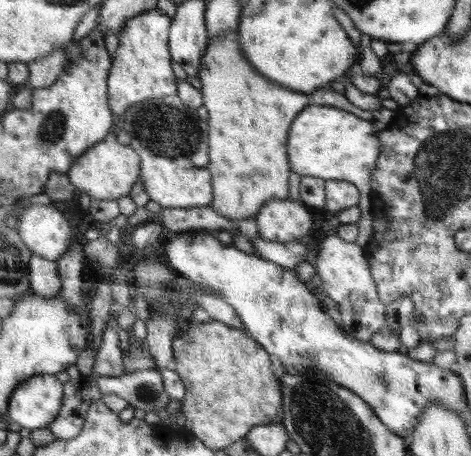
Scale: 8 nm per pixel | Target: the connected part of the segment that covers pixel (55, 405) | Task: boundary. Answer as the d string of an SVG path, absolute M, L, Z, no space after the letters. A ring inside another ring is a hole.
M32 375L14 389L7 415L21 428L46 429L57 419L64 398L64 386L58 382L56 375Z

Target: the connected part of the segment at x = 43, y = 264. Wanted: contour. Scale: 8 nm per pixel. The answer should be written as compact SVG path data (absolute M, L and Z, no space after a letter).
M32 253L29 268L29 284L32 286L32 292L48 299L61 294L61 278L57 270L57 262Z

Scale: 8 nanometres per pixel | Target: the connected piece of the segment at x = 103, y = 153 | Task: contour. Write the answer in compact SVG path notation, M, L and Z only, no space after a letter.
M114 137L107 138L86 150L66 176L79 193L90 195L92 199L117 201L118 198L128 196L132 186L141 177L140 154L130 146L114 142Z

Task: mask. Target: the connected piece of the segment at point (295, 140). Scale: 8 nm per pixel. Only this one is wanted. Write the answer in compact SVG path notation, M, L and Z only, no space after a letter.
M309 104L304 108L290 126L288 134L288 162L290 170L302 177L314 176L325 182L330 180L345 180L356 185L359 190L360 219L358 220L358 238L356 243L360 247L372 238L372 203L370 203L371 188L370 174L374 171L376 160L380 158L380 146L377 134L373 130L372 122L362 120L346 110L332 106Z

